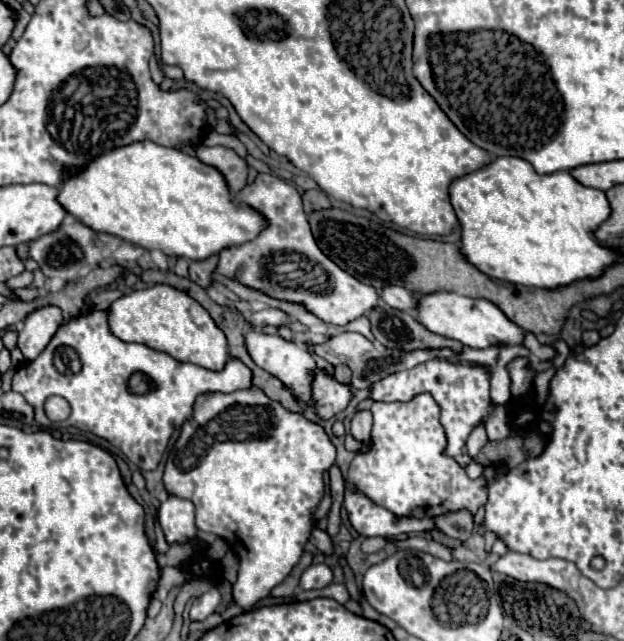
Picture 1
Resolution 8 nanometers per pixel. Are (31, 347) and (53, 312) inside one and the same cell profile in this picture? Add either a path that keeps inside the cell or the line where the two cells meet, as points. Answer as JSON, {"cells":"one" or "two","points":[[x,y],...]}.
{"cells":"one","points":[[43,331]]}

